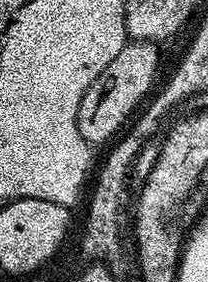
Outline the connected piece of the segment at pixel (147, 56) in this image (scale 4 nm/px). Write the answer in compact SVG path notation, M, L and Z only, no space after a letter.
M130 40L123 51L119 51L119 55L107 63L103 75L99 75L99 79L87 87L87 95L83 95L83 103L79 103L77 116L79 135L83 135L86 143L100 147L104 141L112 142L125 129L125 120L138 112L137 104L150 96L149 88L157 77L157 49L154 42Z

